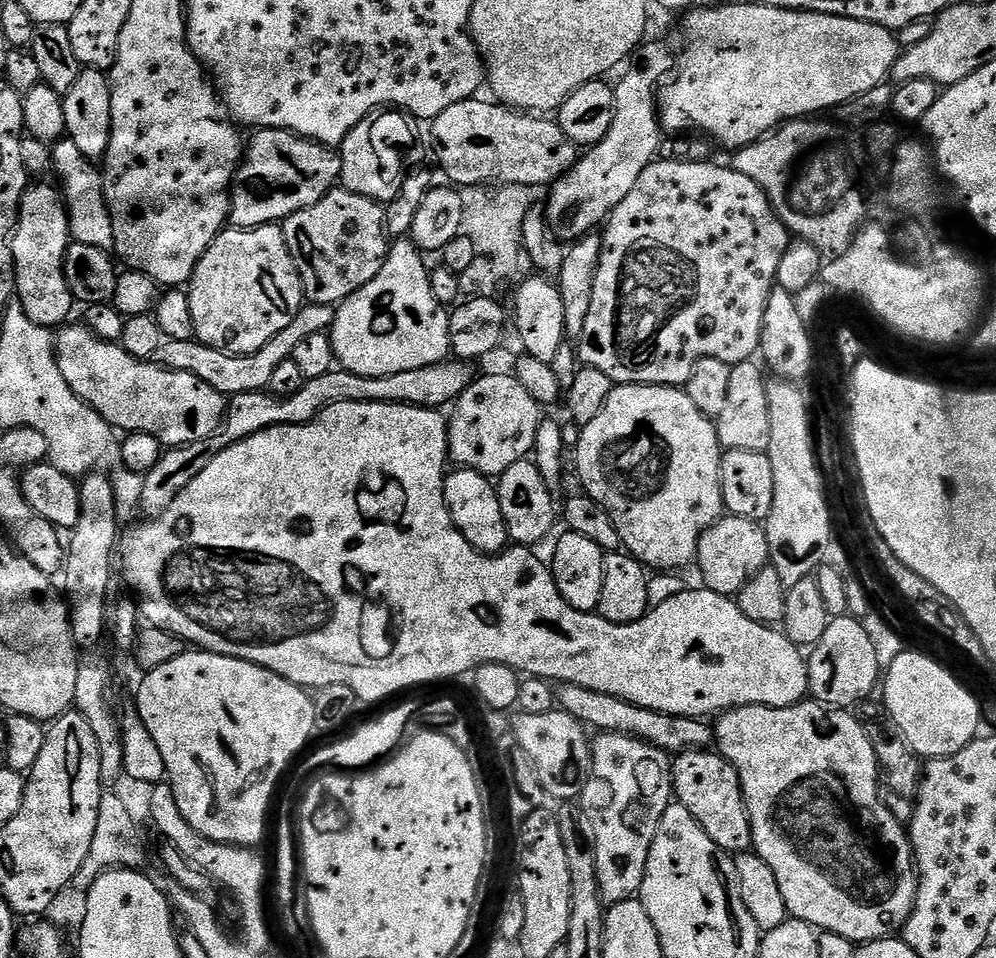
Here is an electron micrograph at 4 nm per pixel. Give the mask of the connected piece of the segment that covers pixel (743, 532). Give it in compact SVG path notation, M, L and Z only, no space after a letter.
M725 515L717 524L704 531L694 561L695 567L700 567L703 587L729 598L736 597L746 582L768 563L768 543L763 527L755 520L730 515Z

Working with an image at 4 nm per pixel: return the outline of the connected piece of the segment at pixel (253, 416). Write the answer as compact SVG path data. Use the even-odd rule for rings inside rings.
M453 359L429 368L389 376L359 376L353 372L333 370L322 374L322 378L305 380L302 390L298 390L298 394L290 394L290 398L278 398L267 390L233 396L227 401L224 418L217 432L202 438L202 442L186 444L183 448L168 448L160 457L158 466L146 473L144 485L140 488L140 504L148 514L159 513L170 502L174 502L174 498L178 498L178 494L182 494L182 490L186 490L186 486L190 486L190 482L194 482L194 478L198 478L198 474L202 474L202 470L206 470L209 462L222 450L267 428L310 422L331 404L376 400L379 404L413 404L415 408L443 409L443 404L451 405L459 400L460 395L471 386L474 379L472 368L471 363Z

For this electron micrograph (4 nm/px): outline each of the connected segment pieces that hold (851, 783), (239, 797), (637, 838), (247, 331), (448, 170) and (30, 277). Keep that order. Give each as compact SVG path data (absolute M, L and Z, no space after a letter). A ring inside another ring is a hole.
M801 702L788 708L771 708L770 706L742 706L719 713L714 724L714 748L724 759L729 760L738 770L738 778L744 795L746 814L752 831L752 848L757 856L774 870L774 878L782 889L782 899L788 907L788 915L793 920L806 922L820 932L842 934L853 942L867 942L887 937L892 928L903 929L908 915L916 901L916 865L912 859L912 843L908 841L905 825L884 805L880 797L882 781L880 767L874 758L874 748L870 746L868 728L860 725L848 710L829 710L817 702Z
M185 650L181 656L166 662L166 666L158 666L143 678L145 680L141 682L140 689L136 692L134 703L142 722L146 722L146 730L150 730L150 738L154 738L154 743L158 745L158 750L162 754L162 762L166 762L168 771L166 780L174 790L174 798L178 798L178 810L182 810L182 818L186 818L186 822L190 822L190 826L194 826L194 830L198 830L198 834L202 834L214 842L237 844L239 848L252 849L252 839L260 837L262 806L268 804L270 781L276 780L276 775L283 770L290 749L297 742L308 737L308 731L318 727L313 697L305 689L300 688L297 684L291 684L289 680L274 674L268 668L239 660L233 656L223 656L217 652L203 650Z
M617 732L597 735L591 741L591 746L592 775L578 797L578 807L582 809L588 820L588 827L592 829L592 843L596 845L600 898L605 905L611 906L623 900L633 899L642 886L654 834L662 822L662 814L674 800L673 757L667 752L650 746L644 740L636 740L633 736L623 736Z
M279 223L257 228L225 227L206 254L202 254L186 291L190 298L190 314L194 317L195 339L231 356L245 356L262 350L274 334L286 330L286 326L294 322L306 303L302 278L294 266L294 258L286 246L284 230Z
M481 98L463 100L454 106L446 106L442 114L430 121L432 128L432 152L440 163L440 168L449 176L451 183L488 184L491 180L501 180L501 185L530 184L551 186L566 175L578 159L577 145L560 129L555 119L540 114L529 114L523 110L513 110L499 102L487 104Z
M44 182L33 183L24 189L20 214L16 217L16 231L12 233L12 261L16 267L14 296L33 322L56 330L69 319L67 316L74 307L72 291L66 286L64 273L64 259L70 243L68 210L59 187L52 185L51 188L40 183Z

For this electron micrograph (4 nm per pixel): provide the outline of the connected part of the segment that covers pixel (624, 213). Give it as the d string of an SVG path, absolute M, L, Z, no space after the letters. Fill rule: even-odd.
M657 159L650 166L646 166L646 170L642 170L642 174L638 178L638 182L634 182L634 190L630 190L630 194L626 194L626 198L622 198L622 202L608 217L602 228L601 242L601 260L598 262L597 278L594 282L593 298L590 303L590 312L586 317L585 329L578 339L578 360L581 365L593 368L594 370L602 370L602 374L606 374L616 384L667 384L669 386L687 385L690 374L694 370L694 366L702 358L718 358L718 362L726 362L727 364L740 364L743 360L752 360L757 353L760 352L760 339L762 338L762 322L766 314L766 302L772 289L777 287L776 275L778 274L778 265L782 263L782 254L786 254L790 243L790 233L788 228L778 218L778 214L774 210L774 206L770 202L770 198L762 190L762 186L758 186L758 182L754 182L754 178L746 178L746 174L736 171L735 167L728 166L723 168L720 164L691 164L688 160L663 160Z

